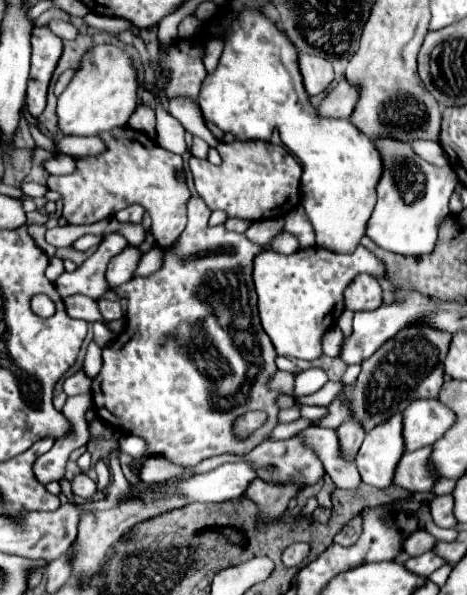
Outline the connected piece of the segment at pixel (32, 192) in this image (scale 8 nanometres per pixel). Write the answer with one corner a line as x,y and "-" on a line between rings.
25,182
21,185
22,193
26,196
37,198
44,197
48,188
32,182

